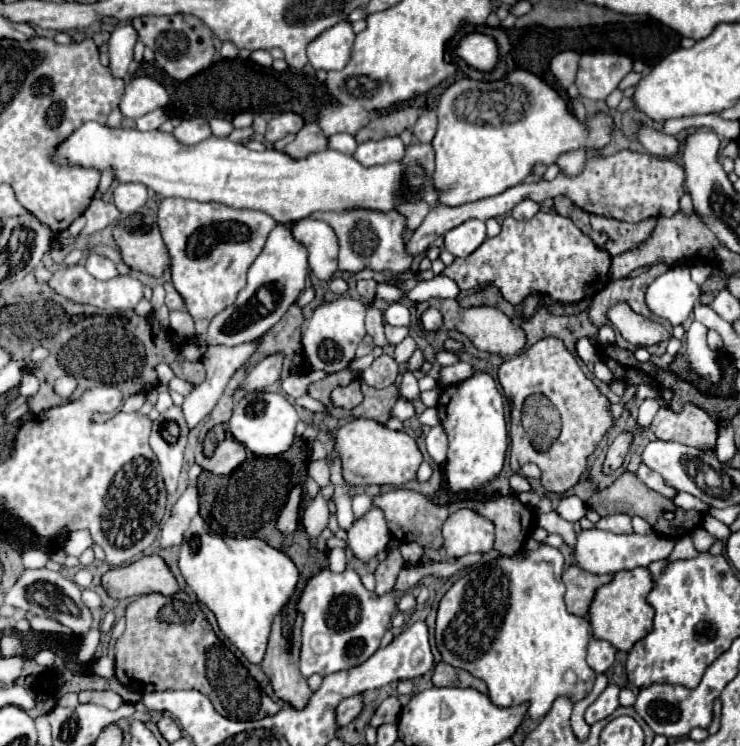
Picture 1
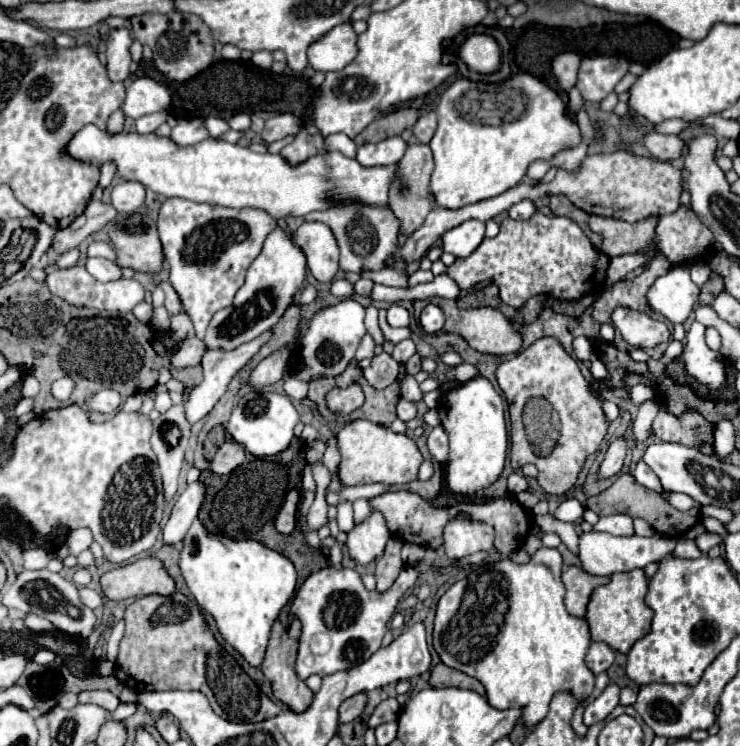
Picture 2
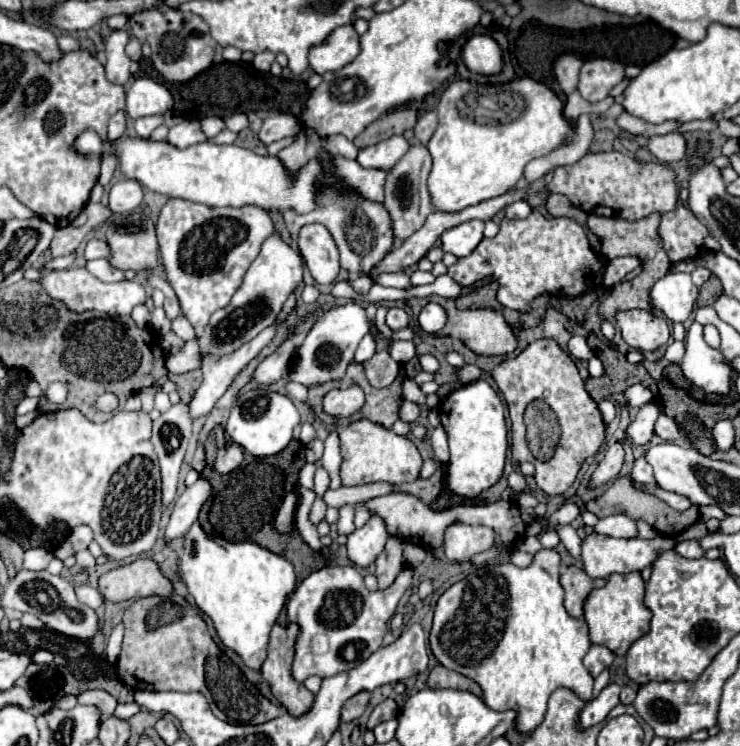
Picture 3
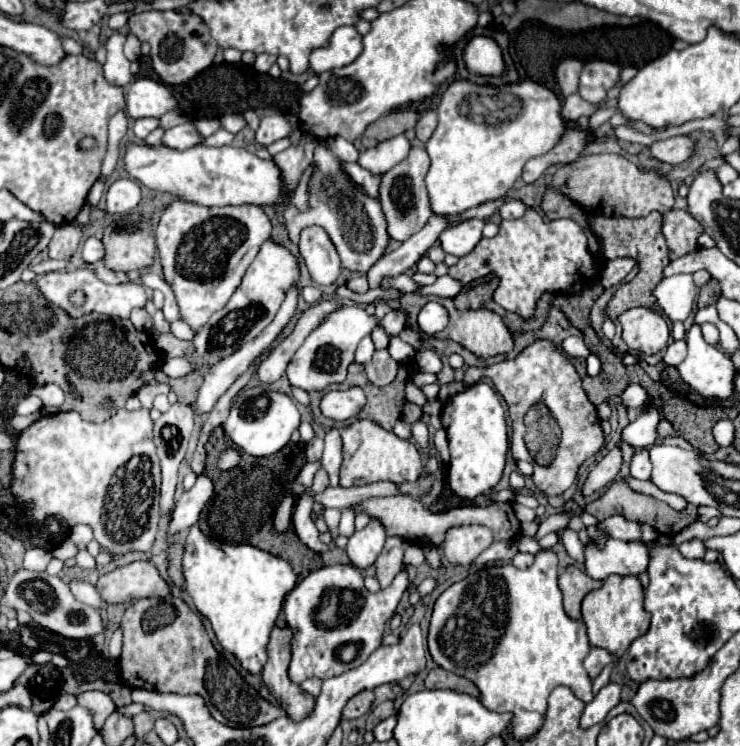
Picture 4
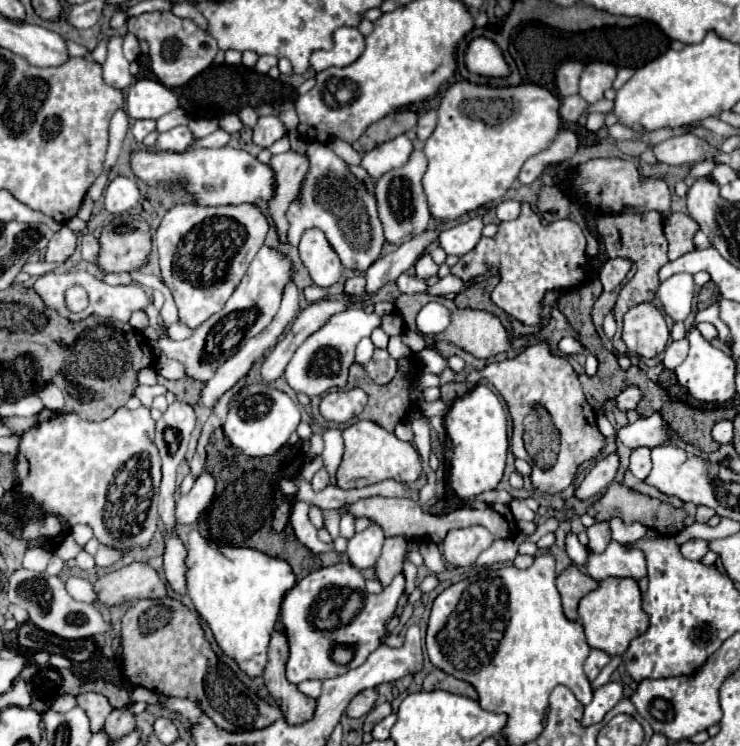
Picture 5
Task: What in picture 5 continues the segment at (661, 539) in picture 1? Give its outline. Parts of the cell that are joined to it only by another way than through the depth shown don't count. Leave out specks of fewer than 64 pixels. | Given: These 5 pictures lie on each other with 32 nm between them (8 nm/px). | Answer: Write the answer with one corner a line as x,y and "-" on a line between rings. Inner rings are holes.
610,542
602,554
592,554
588,560
588,574
594,580
604,578
634,578
640,580
646,576
646,560
640,550
624,550
622,544

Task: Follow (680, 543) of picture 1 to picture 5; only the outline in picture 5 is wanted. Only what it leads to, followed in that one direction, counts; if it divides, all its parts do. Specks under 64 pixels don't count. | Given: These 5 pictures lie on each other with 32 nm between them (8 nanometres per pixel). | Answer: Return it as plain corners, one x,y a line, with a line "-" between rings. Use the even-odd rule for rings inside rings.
688,540
686,544
680,546
682,554
688,558
688,560
702,560
702,556
710,550
708,548
708,540

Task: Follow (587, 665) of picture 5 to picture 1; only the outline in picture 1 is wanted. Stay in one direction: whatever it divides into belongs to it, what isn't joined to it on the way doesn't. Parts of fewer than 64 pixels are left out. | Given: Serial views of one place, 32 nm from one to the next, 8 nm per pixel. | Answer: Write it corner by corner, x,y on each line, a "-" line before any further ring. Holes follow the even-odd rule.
590,638
586,662
588,662
588,666
590,666
596,674
606,672
606,670
614,664
614,656
616,656
616,648
614,648
612,644
608,644
608,642
604,642
604,640

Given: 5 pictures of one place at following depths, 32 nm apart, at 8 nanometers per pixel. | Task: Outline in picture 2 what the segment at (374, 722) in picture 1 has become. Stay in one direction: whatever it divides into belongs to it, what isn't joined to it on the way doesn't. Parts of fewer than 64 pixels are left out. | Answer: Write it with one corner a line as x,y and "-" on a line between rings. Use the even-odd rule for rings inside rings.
386,698
384,702
380,702
380,704
374,708
372,716
368,718
368,728
376,728
378,724
396,720
396,718
398,718
398,710
400,710
400,706
398,706
396,698

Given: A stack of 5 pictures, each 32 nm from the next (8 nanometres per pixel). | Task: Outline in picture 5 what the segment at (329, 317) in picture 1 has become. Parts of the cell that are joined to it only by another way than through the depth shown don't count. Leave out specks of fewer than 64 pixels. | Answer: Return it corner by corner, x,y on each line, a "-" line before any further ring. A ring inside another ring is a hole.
352,306
328,320
318,332
306,338
306,342
296,350
294,358
288,362
284,378
294,392
306,396
324,396
330,388
344,388
348,380
348,368
354,364
354,348
364,338
370,336
374,328
382,324
382,318
372,312
364,312
360,306

